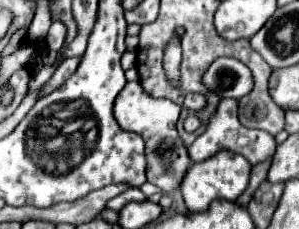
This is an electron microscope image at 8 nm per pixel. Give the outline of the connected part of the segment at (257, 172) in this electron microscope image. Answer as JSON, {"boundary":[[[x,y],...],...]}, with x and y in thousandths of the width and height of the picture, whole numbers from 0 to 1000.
{"boundary":[[[906,686],[886,703],[886,712],[866,712],[866,721],[853,721],[846,738],[839,738],[839,782],[833,782],[833,817],[819,825],[819,843],[793,869],[793,886],[806,886],[806,895],[826,895],[833,878],[839,878],[839,860],[846,860],[846,843],[860,834],[860,817],[886,790],[886,773],[893,773],[893,747],[900,747],[900,729],[906,729]]]}

